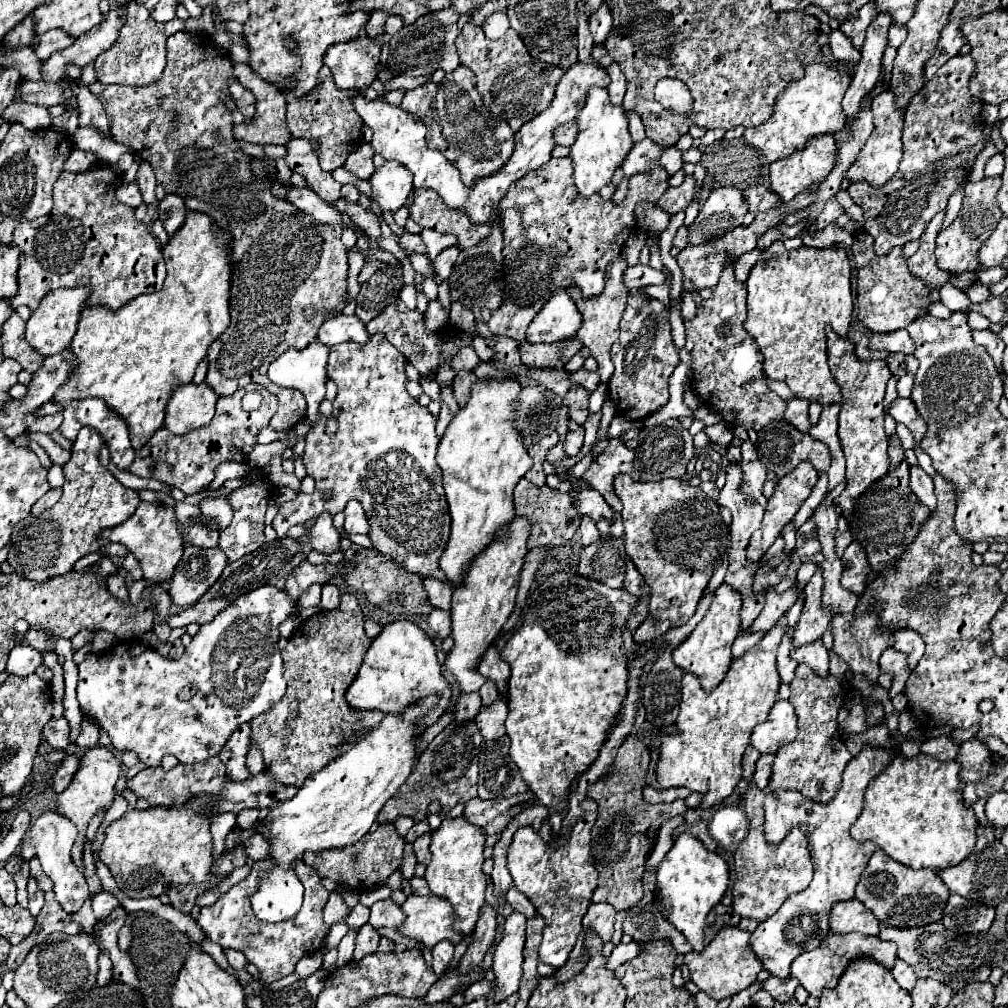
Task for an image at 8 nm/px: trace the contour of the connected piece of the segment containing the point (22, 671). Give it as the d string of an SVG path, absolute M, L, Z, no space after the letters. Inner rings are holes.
M18 645L8 655L6 673L16 675L16 677L24 677L24 675L34 673L38 665L42 665L40 651L32 649L32 647L26 647L26 645Z

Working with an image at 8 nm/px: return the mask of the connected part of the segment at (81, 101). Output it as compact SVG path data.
M74 79L74 83L76 85L72 85L72 89L74 89L74 95L78 99L79 126L87 127L92 124L94 127L98 127L104 135L110 135L108 133L108 119L106 119L104 107L98 101L98 97L94 97L88 91L88 87L82 83L82 79Z

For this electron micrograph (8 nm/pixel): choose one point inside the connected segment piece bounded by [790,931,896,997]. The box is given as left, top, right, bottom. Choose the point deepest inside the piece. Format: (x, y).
(820, 968)

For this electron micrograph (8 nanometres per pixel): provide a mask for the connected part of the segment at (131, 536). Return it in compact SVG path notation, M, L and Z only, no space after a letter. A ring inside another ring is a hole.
M142 501L142 505L138 505L136 513L130 519L126 519L124 523L110 527L110 529L102 529L102 537L126 545L128 551L138 559L144 579L148 579L148 581L170 579L176 563L182 557L182 549L184 549L174 509L162 509L158 503L146 503L146 501Z

